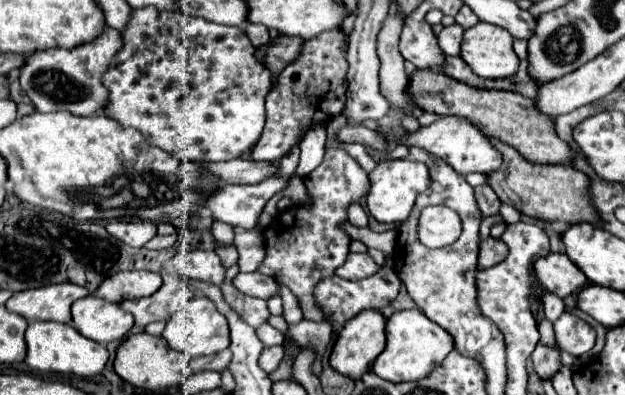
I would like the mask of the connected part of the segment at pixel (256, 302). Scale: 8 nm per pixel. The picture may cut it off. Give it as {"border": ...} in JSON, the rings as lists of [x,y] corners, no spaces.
{"border":[[[234,263],[228,271],[226,271],[226,281],[222,285],[222,293],[224,293],[224,299],[230,303],[232,309],[238,311],[238,315],[250,323],[254,329],[260,327],[262,323],[268,321],[270,317],[270,311],[266,307],[266,301],[262,299],[256,299],[256,297],[248,297],[240,291],[236,291],[236,287],[232,285],[232,277],[238,273],[238,263]]]}

